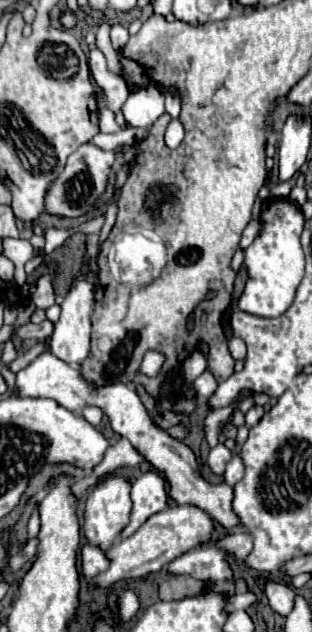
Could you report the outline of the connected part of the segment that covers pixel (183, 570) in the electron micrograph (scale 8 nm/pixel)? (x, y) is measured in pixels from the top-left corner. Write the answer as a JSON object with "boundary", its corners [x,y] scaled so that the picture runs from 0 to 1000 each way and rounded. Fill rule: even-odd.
{"boundary":[[[689,864],[606,870],[535,892],[542,908],[599,908],[651,921],[670,918],[740,918],[747,905],[721,886],[721,877]]]}

